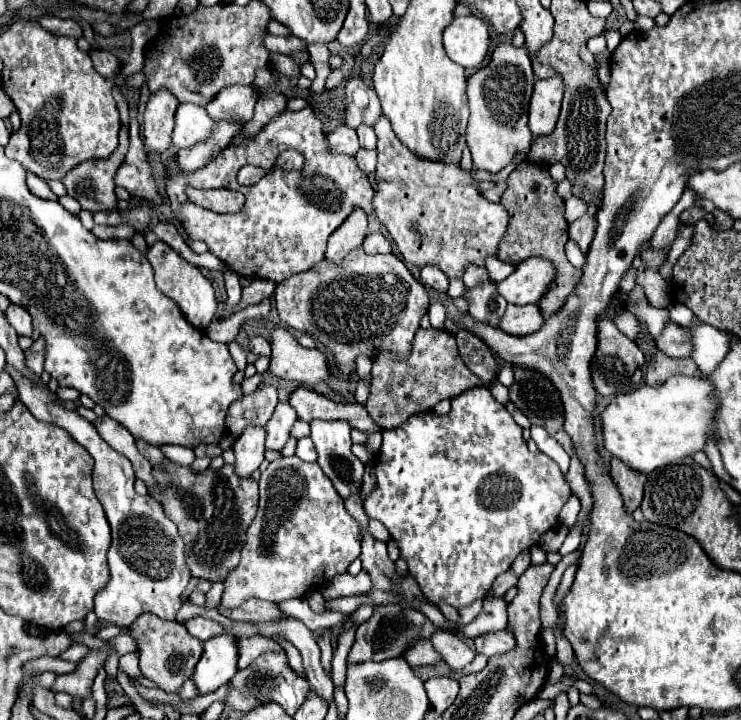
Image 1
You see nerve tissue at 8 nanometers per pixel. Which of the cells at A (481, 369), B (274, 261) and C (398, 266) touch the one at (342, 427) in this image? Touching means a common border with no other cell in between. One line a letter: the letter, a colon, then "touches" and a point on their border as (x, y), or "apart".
A: apart
B: apart
C: apart

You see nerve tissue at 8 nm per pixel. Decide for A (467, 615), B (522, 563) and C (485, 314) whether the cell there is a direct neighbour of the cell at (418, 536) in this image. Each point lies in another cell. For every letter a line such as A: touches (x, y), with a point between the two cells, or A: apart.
A: touches (471, 604)
B: touches (519, 553)
C: apart

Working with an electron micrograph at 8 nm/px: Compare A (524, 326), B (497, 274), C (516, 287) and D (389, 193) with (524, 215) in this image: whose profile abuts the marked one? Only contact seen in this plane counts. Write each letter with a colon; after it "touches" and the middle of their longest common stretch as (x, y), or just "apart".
A: touches (540, 312)
B: touches (504, 261)
C: touches (545, 259)
D: touches (506, 227)

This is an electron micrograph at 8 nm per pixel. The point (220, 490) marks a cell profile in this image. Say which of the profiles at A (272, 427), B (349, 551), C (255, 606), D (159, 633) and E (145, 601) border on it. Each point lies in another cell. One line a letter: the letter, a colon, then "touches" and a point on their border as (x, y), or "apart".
A: apart
B: touches (246, 532)
C: apart
D: apart
E: touches (179, 533)

